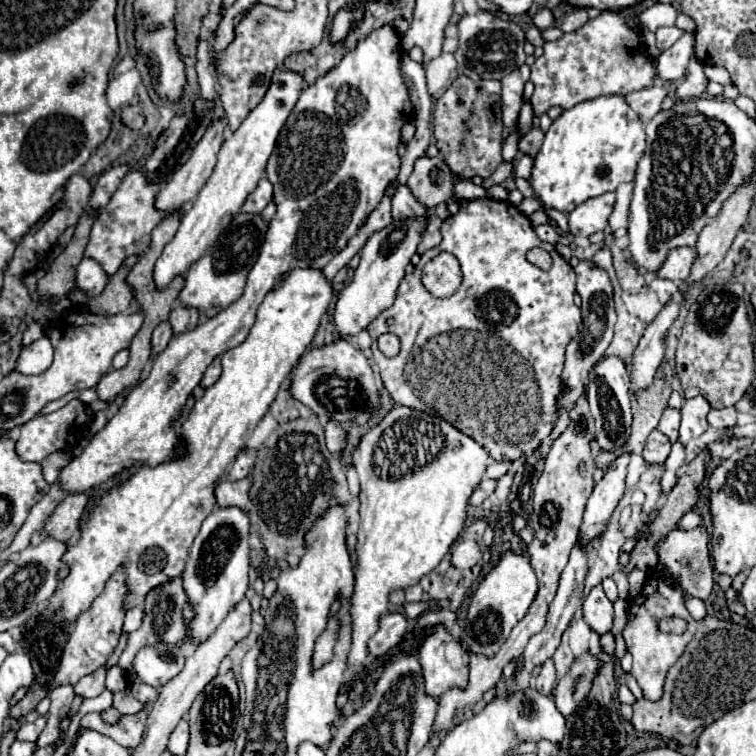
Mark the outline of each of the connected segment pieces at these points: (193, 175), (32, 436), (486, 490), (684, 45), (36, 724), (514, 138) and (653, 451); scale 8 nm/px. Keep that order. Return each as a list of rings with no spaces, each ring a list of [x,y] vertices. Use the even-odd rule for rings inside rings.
[[[213,121],[213,125],[205,131],[203,139],[195,145],[187,163],[183,163],[183,167],[159,191],[155,207],[163,211],[177,211],[195,199],[195,195],[201,191],[203,183],[211,177],[211,171],[215,169],[217,153],[223,145],[223,131],[225,121]]]
[[[79,399],[69,401],[65,407],[61,407],[55,413],[49,413],[45,417],[33,417],[31,421],[27,421],[21,427],[21,437],[17,439],[19,457],[23,461],[43,461],[51,453],[57,453],[57,451],[63,451],[65,447],[69,447],[71,441],[77,441],[87,431],[87,425],[89,425],[89,411],[87,411],[85,403]]]
[[[493,480],[492,483],[484,483],[481,482],[479,485],[477,485],[477,489],[473,491],[473,495],[471,495],[471,499],[469,499],[469,503],[471,505],[481,505],[493,491],[495,491],[495,488],[497,486],[497,481]]]
[[[685,33],[673,47],[659,55],[657,73],[665,81],[679,81],[685,77],[687,63],[693,57],[693,33]]]
[[[43,715],[43,717],[39,717],[39,719],[33,721],[33,723],[21,725],[19,731],[17,731],[17,739],[19,739],[19,741],[37,741],[37,737],[39,737],[39,733],[43,731],[45,723],[47,723],[47,717]]]
[[[515,125],[515,129],[507,135],[507,139],[505,139],[505,143],[503,143],[503,159],[505,161],[509,161],[509,159],[515,159],[515,155],[517,155],[517,141],[521,139],[521,133],[519,133],[519,129],[517,129],[517,125]]]
[[[659,429],[651,431],[647,443],[645,443],[645,449],[643,449],[643,459],[645,463],[665,463],[665,459],[669,457],[671,453],[671,441],[667,435],[663,435]]]

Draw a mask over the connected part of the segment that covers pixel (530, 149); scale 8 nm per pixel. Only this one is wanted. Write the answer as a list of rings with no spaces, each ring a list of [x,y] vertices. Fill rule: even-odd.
[[[531,127],[529,131],[527,131],[527,135],[519,141],[519,151],[521,153],[529,153],[531,157],[535,157],[537,155],[537,151],[539,151],[539,147],[541,147],[541,143],[543,143],[543,131],[541,131],[541,127]]]

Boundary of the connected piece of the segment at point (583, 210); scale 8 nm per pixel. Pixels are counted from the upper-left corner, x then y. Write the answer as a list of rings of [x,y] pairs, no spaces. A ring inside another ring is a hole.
[[[603,193],[599,197],[587,199],[569,215],[569,229],[573,235],[589,237],[595,231],[607,227],[607,219],[615,205],[615,193]]]

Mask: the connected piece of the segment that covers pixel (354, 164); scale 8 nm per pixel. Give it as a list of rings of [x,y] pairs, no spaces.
[[[381,27],[379,31],[373,31],[367,39],[359,41],[355,51],[347,53],[341,63],[333,67],[323,79],[317,79],[315,85],[301,91],[295,109],[279,133],[273,155],[267,161],[267,179],[275,187],[273,199],[277,203],[277,213],[269,223],[267,239],[261,247],[259,259],[247,275],[243,295],[229,307],[221,309],[215,317],[197,325],[193,331],[179,333],[169,341],[165,351],[155,357],[149,377],[139,381],[139,385],[129,391],[119,413],[91,439],[85,451],[61,471],[59,481],[67,493],[87,491],[129,467],[157,467],[185,457],[187,449],[181,445],[183,437],[177,429],[177,421],[189,395],[201,383],[205,369],[217,355],[223,355],[227,349],[243,343],[255,323],[259,303],[263,303],[269,291],[275,291],[281,285],[291,269],[321,269],[325,265],[327,253],[335,255],[335,251],[347,245],[351,235],[363,225],[363,219],[367,219],[367,215],[379,203],[387,185],[399,173],[397,147],[401,143],[401,127],[411,119],[413,105],[407,85],[401,77],[401,41],[393,27]]]

